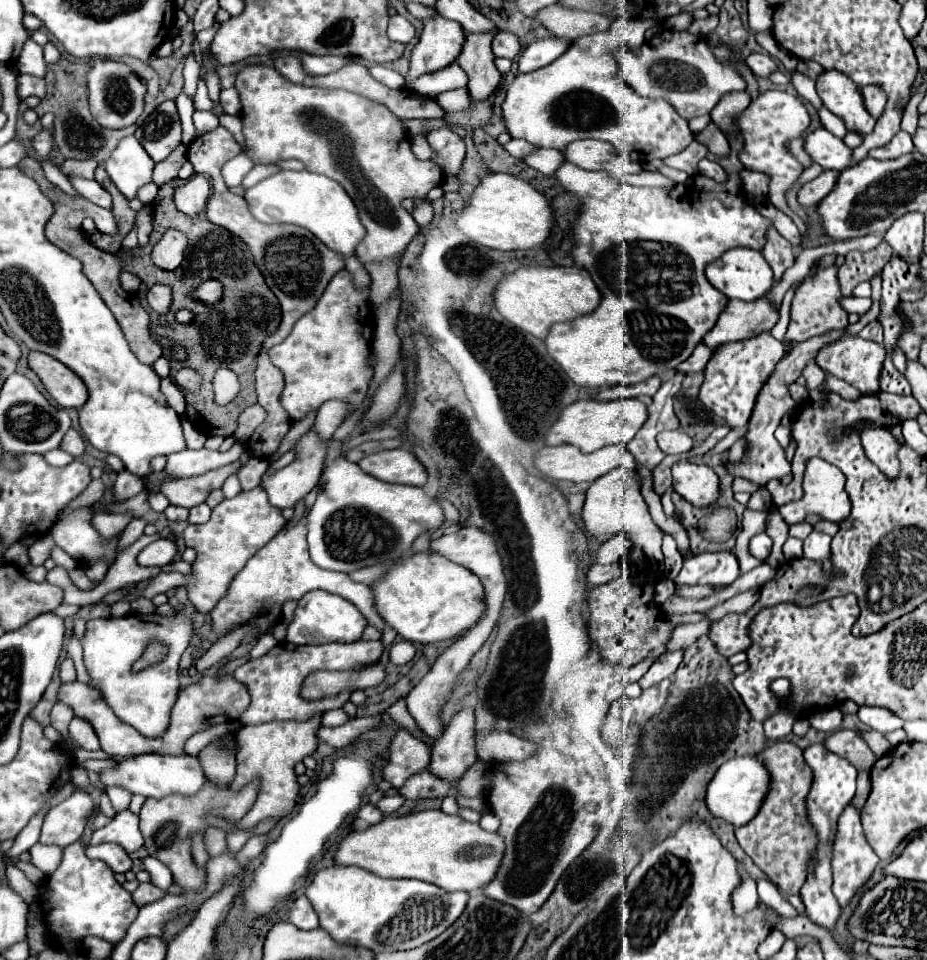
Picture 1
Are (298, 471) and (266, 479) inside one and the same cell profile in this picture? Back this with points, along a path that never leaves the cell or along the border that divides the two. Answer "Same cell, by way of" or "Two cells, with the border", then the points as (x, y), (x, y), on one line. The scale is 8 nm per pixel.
Same cell, by way of (282, 479)

